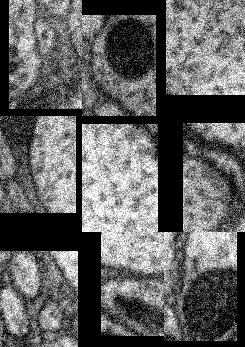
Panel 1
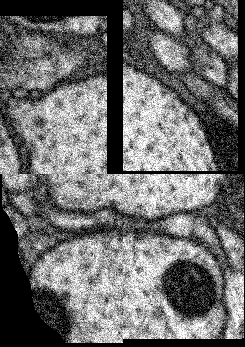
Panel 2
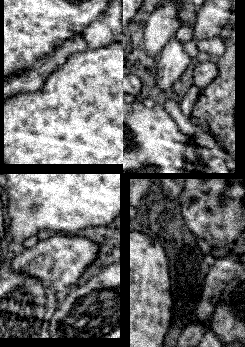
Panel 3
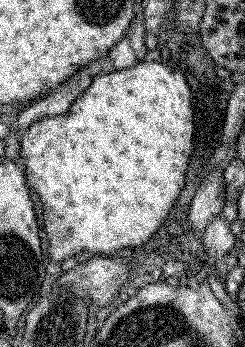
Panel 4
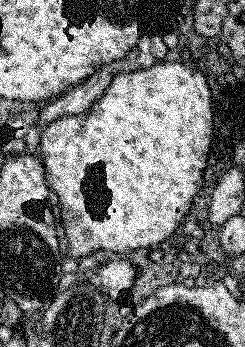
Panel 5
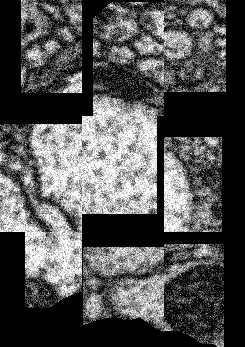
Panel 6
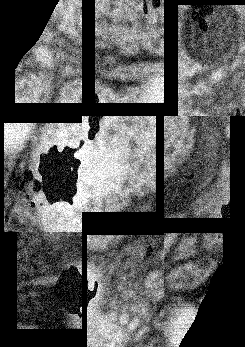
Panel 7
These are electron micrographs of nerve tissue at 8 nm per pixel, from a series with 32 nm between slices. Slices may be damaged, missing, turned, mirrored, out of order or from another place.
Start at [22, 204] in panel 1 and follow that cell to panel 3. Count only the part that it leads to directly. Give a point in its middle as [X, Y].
[190, 337]

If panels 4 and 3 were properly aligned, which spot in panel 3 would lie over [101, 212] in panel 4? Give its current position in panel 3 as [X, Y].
[65, 191]

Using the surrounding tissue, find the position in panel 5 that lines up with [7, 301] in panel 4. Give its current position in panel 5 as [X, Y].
[23, 300]

